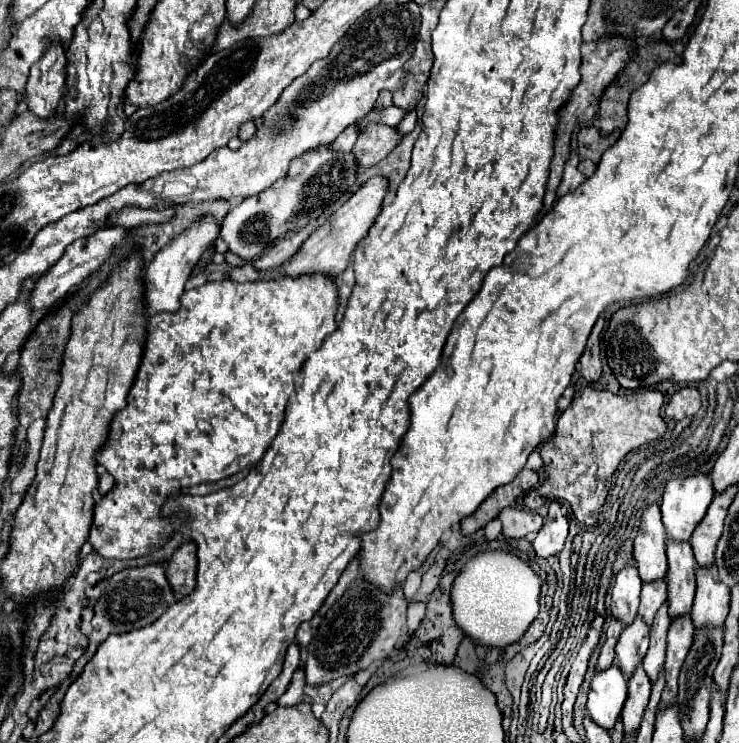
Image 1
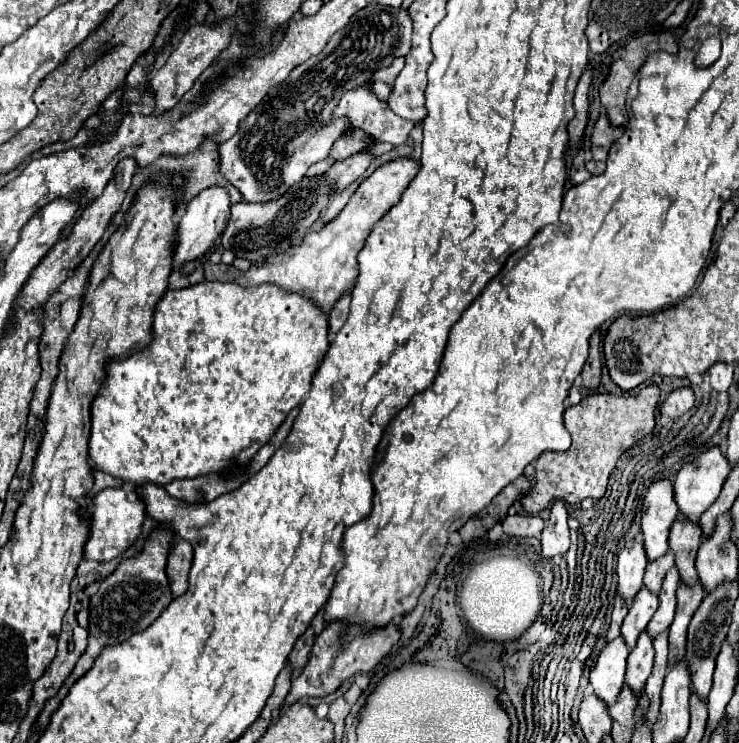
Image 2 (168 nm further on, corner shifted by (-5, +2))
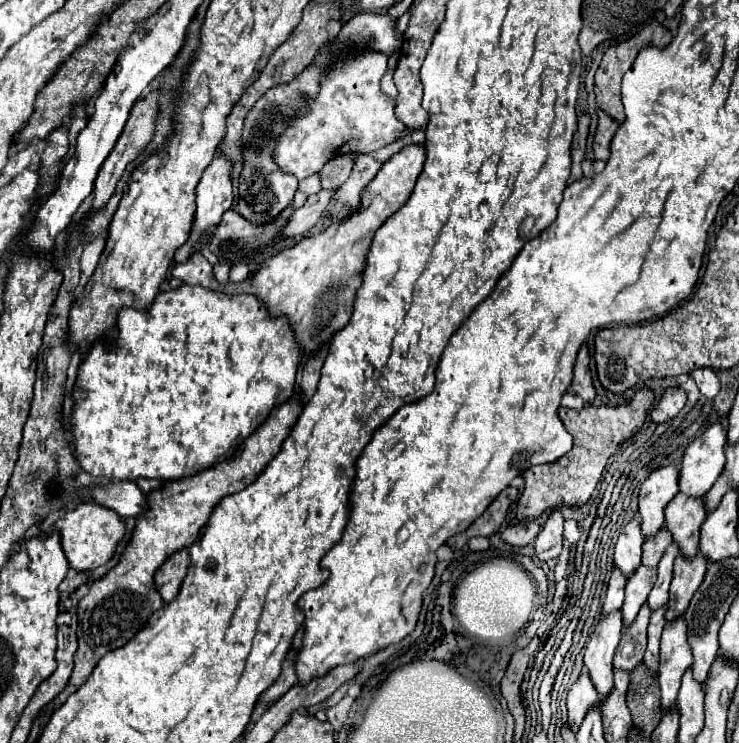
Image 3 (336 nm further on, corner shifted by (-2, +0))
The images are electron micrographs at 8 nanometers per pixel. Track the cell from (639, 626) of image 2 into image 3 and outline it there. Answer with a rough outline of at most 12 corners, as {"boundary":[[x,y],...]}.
{"boundary":[[639,566],[625,586],[623,620],[635,614],[655,584],[657,570]]}

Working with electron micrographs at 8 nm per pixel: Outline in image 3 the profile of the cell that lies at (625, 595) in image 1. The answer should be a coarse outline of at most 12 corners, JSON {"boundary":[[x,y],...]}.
{"boundary":[[629,520],[615,544],[615,564],[625,576],[641,564],[643,534]]}

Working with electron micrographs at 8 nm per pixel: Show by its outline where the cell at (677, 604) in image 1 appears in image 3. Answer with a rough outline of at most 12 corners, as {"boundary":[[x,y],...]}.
{"boundary":[[677,492],[665,508],[665,526],[681,554],[693,558],[705,500]]}

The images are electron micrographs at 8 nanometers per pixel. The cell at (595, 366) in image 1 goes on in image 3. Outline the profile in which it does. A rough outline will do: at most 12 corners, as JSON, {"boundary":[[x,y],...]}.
{"boundary":[[589,352],[577,354],[571,388],[585,404],[593,402],[595,388],[589,372]]}

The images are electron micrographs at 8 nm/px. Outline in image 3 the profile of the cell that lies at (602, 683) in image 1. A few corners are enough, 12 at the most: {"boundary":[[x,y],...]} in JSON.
{"boundary":[[621,610],[603,614],[585,646],[597,692],[613,686]]}

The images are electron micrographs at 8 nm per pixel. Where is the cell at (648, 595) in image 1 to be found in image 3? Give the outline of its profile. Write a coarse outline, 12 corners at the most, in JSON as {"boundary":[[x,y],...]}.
{"boundary":[[665,526],[645,538],[643,564],[657,568],[665,548],[673,542]]}

